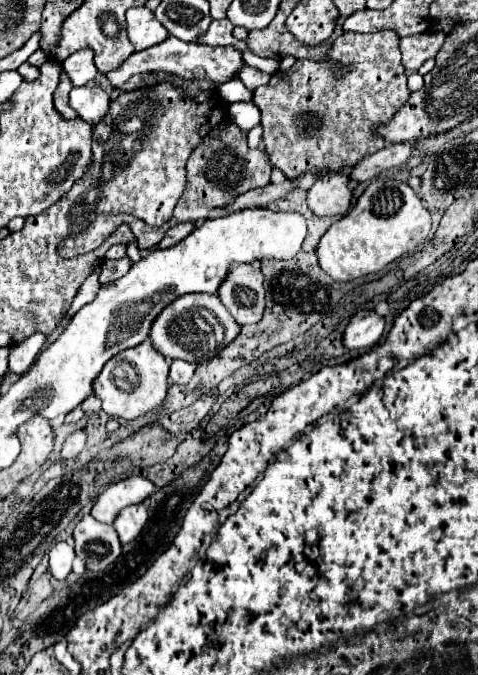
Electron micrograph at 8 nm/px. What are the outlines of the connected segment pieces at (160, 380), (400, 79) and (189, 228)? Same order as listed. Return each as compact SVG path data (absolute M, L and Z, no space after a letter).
M145 340L143 344L129 348L117 356L113 356L93 382L95 396L101 398L103 410L113 418L123 420L135 420L157 406L161 406L165 394L167 394L167 376L169 376L169 364L165 356L161 356L151 340Z
M381 30L373 34L345 32L333 42L331 58L341 64L353 66L349 76L337 80L329 72L329 64L313 64L309 60L297 60L289 72L275 72L267 86L261 86L253 92L253 102L261 110L263 126L263 146L269 152L269 160L277 166L289 180L299 178L301 174L323 174L323 172L341 172L343 168L353 168L365 156L381 150L387 142L377 134L377 128L389 124L393 114L409 100L407 76L401 64L399 52L399 34L393 30Z
M191 222L177 224L177 226L173 226L173 228L169 228L169 230L167 230L165 238L159 242L159 246L157 246L157 248L169 248L169 246L173 246L173 244L181 242L181 240L183 240L185 236L189 236L193 230L195 230L195 224L191 224Z

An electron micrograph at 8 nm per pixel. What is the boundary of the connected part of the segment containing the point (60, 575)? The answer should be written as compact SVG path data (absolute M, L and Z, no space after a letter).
M57 542L51 550L49 550L49 570L57 580L65 580L71 572L71 564L75 558L75 550L73 546L69 546L67 542Z

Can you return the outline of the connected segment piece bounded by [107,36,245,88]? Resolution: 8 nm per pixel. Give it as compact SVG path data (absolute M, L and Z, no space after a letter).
M169 36L165 42L151 46L149 50L141 50L141 52L133 52L129 56L129 60L125 60L125 64L121 64L121 68L117 68L117 72L109 72L109 82L119 88L123 86L123 82L139 72L169 72L175 76L181 76L185 80L209 80L213 84L221 84L227 80L233 80L239 76L241 68L245 68L245 60L241 50L237 50L235 46L207 46L207 44L199 44L199 42L183 42L177 40L173 36Z

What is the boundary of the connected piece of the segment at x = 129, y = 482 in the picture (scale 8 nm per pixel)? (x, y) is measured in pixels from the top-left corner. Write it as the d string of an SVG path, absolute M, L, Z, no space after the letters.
M129 476L125 480L111 484L103 494L99 494L99 498L91 508L91 514L99 522L113 524L113 520L125 506L143 502L153 492L155 492L155 484L151 480L143 476Z

